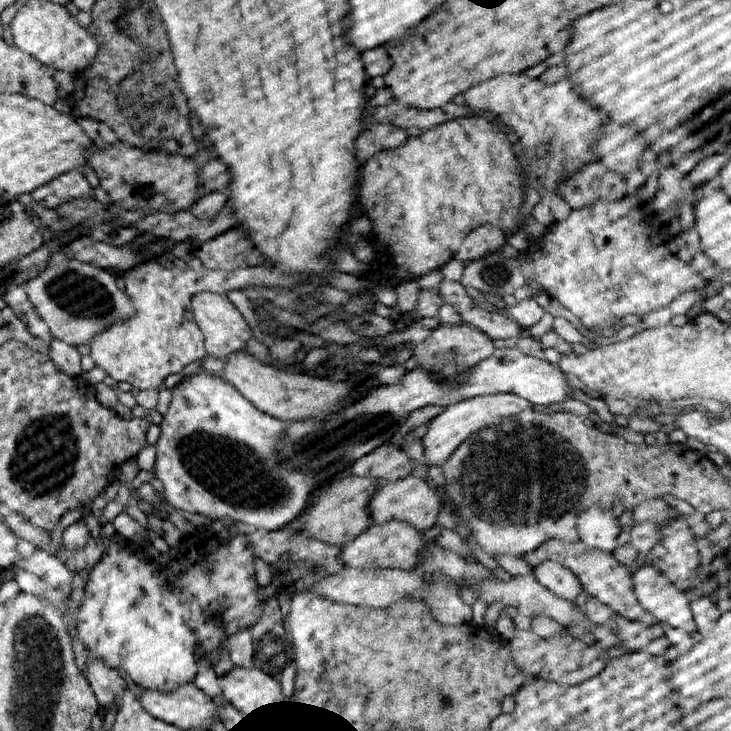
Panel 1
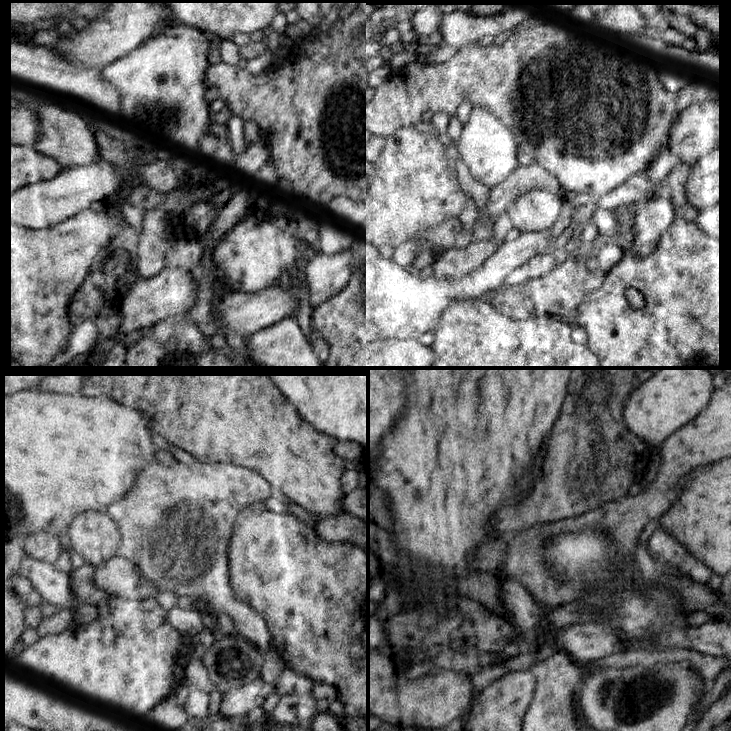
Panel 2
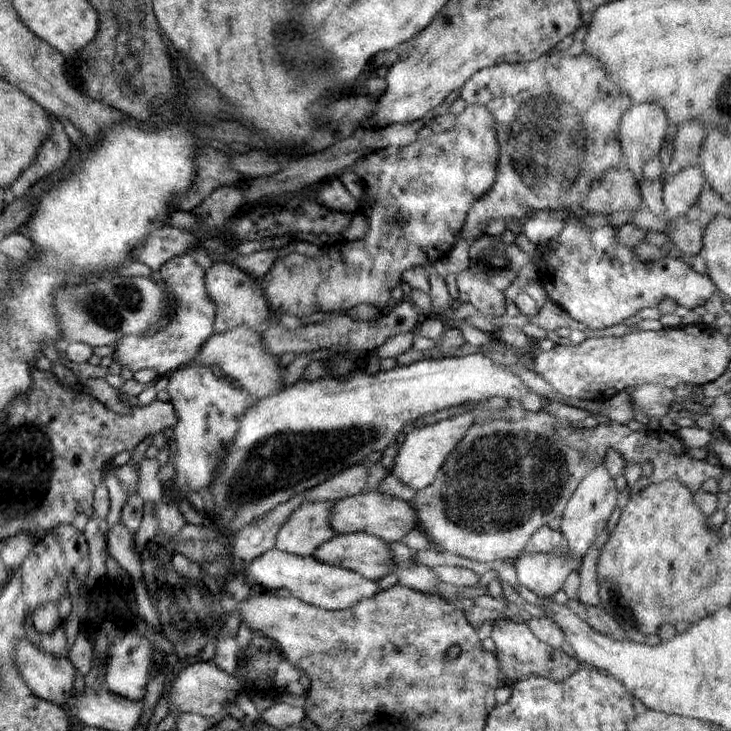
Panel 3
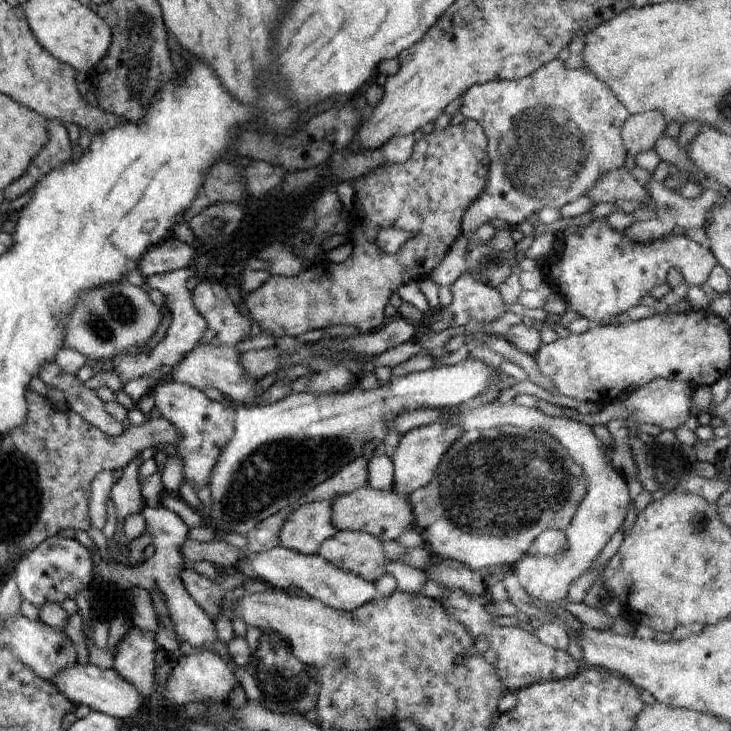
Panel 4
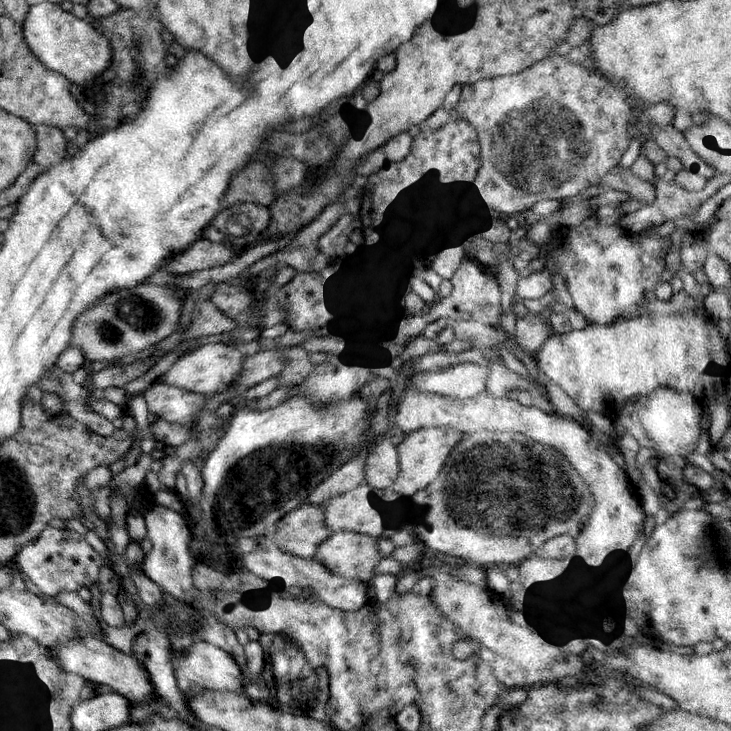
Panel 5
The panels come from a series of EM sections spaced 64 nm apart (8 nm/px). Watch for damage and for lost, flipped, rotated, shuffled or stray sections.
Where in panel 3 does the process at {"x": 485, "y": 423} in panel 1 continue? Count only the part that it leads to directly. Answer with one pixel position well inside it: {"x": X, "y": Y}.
{"x": 419, "y": 460}

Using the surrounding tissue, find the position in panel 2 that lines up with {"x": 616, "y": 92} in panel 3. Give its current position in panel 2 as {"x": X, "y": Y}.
{"x": 117, "y": 497}

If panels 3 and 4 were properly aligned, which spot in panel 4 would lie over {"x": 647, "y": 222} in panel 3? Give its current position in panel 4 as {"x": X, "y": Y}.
{"x": 645, "y": 203}

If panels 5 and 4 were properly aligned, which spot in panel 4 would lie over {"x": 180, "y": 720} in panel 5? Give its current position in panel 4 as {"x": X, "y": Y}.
{"x": 162, "y": 728}

